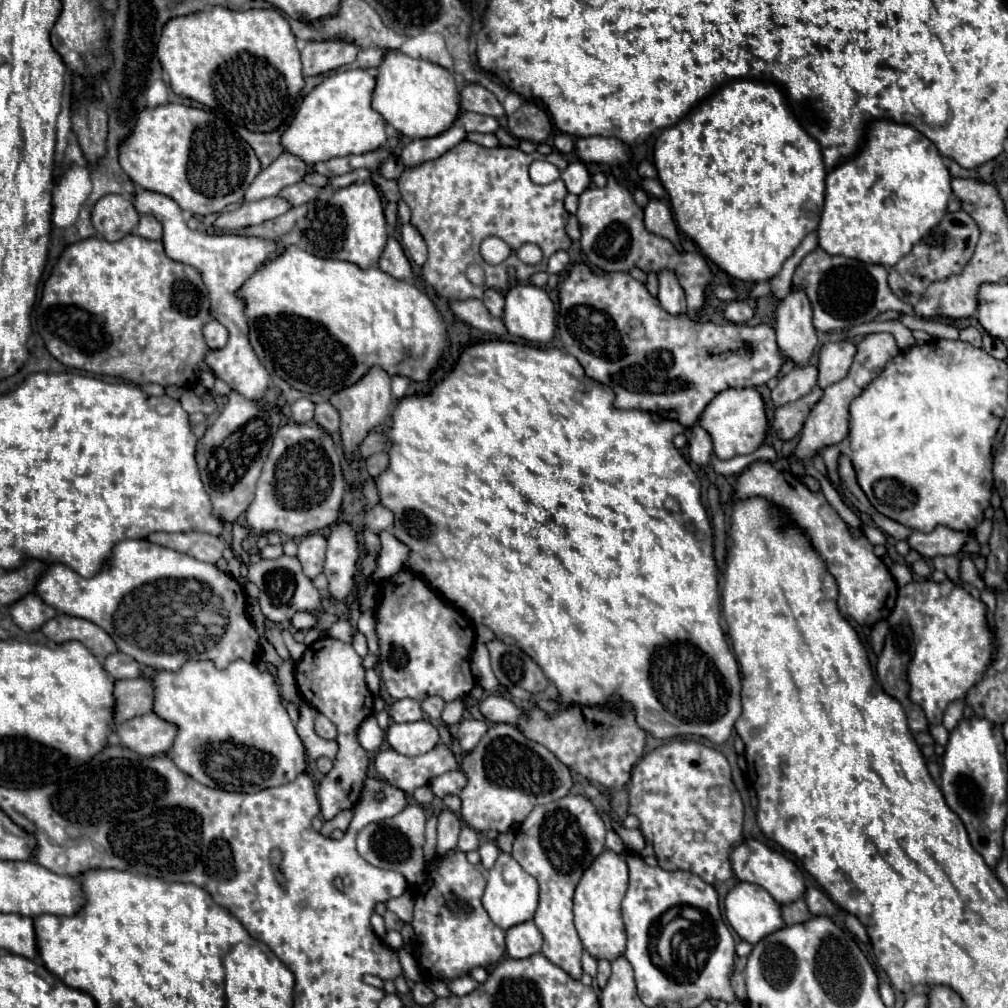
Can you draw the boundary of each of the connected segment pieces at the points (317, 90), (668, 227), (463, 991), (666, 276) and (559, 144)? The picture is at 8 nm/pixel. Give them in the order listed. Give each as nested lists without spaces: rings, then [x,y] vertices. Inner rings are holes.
[[[364,69],[338,71],[316,85],[300,103],[296,117],[280,137],[282,147],[300,157],[306,165],[328,161],[342,155],[362,155],[376,151],[386,143],[384,117],[370,107],[374,77]]]
[[[650,199],[650,203],[644,207],[644,225],[648,231],[666,237],[670,241],[678,239],[678,229],[672,219],[672,211],[658,199]]]
[[[462,975],[462,977],[456,977],[448,983],[448,989],[454,993],[454,995],[468,995],[470,991],[476,989],[476,981],[470,977],[470,975]]]
[[[670,269],[658,271],[658,299],[668,313],[686,311],[684,289],[680,287],[674,271],[670,271]]]
[[[558,133],[554,137],[554,147],[560,151],[560,153],[570,153],[574,149],[574,139],[570,135],[564,135],[564,133]]]

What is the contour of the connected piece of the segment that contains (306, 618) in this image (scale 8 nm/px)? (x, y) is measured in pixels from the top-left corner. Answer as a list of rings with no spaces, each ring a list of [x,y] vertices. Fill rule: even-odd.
[[[302,611],[302,613],[296,613],[292,617],[292,627],[300,629],[300,631],[308,631],[312,627],[318,625],[318,615],[316,613],[308,613],[308,611]]]

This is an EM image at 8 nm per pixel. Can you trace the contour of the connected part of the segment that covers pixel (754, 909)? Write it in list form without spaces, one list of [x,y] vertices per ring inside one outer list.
[[[738,883],[726,895],[724,913],[732,929],[752,945],[768,935],[768,931],[784,927],[780,905],[768,891],[752,883]]]

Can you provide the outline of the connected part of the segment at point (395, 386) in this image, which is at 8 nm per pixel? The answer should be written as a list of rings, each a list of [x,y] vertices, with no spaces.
[[[394,375],[392,377],[392,395],[396,397],[396,399],[400,399],[404,393],[406,393],[406,389],[408,389],[408,377],[404,377],[404,375]]]

